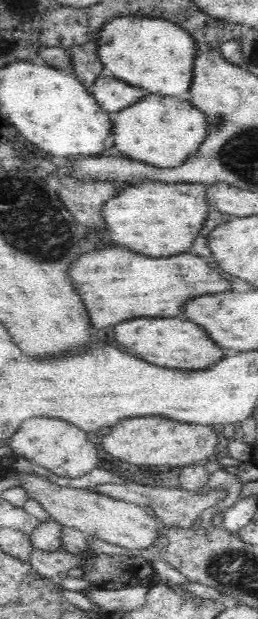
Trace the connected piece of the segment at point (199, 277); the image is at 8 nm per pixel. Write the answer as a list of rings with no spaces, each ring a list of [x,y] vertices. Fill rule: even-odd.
[[[107,248],[91,252],[79,258],[71,268],[71,276],[79,294],[83,296],[91,320],[97,328],[119,324],[123,320],[139,316],[175,318],[183,312],[183,306],[205,294],[222,294],[233,291],[233,284],[215,272],[204,259],[193,254],[177,254],[171,258],[151,258],[127,248]],[[123,304],[123,306],[109,306]]]

